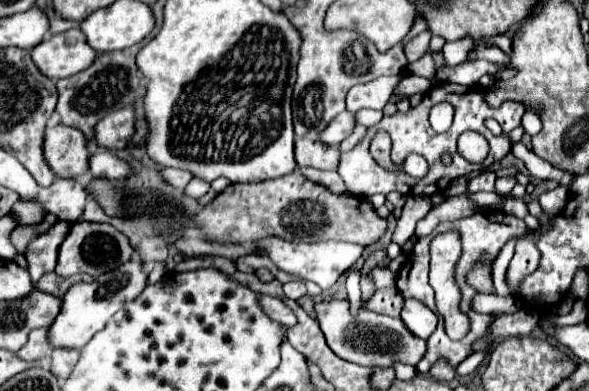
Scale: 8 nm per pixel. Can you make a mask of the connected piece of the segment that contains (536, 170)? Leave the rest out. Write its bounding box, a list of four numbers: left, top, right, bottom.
[511,143,573,185]

